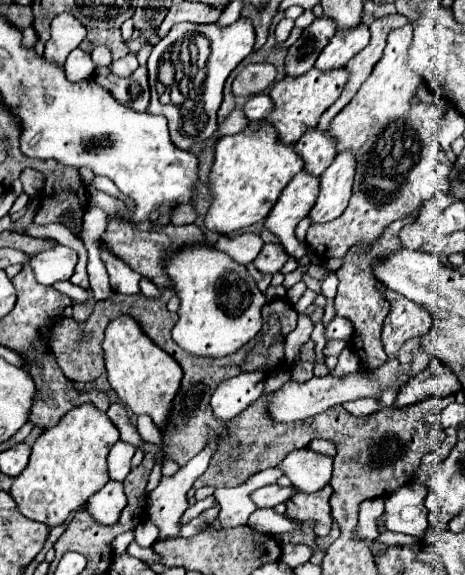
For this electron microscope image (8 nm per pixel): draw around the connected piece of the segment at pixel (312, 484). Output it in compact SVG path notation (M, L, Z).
M308 448L292 450L276 464L284 476L290 478L292 486L304 492L316 492L324 488L332 476L332 458L312 452Z

